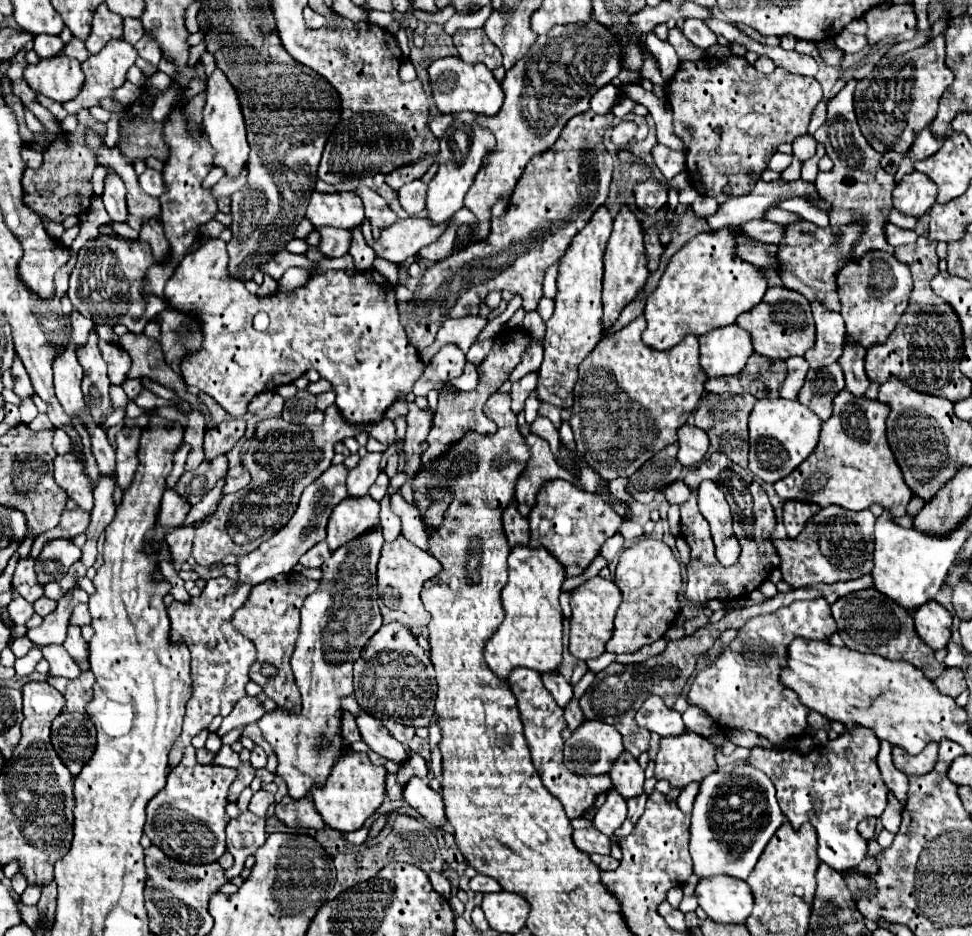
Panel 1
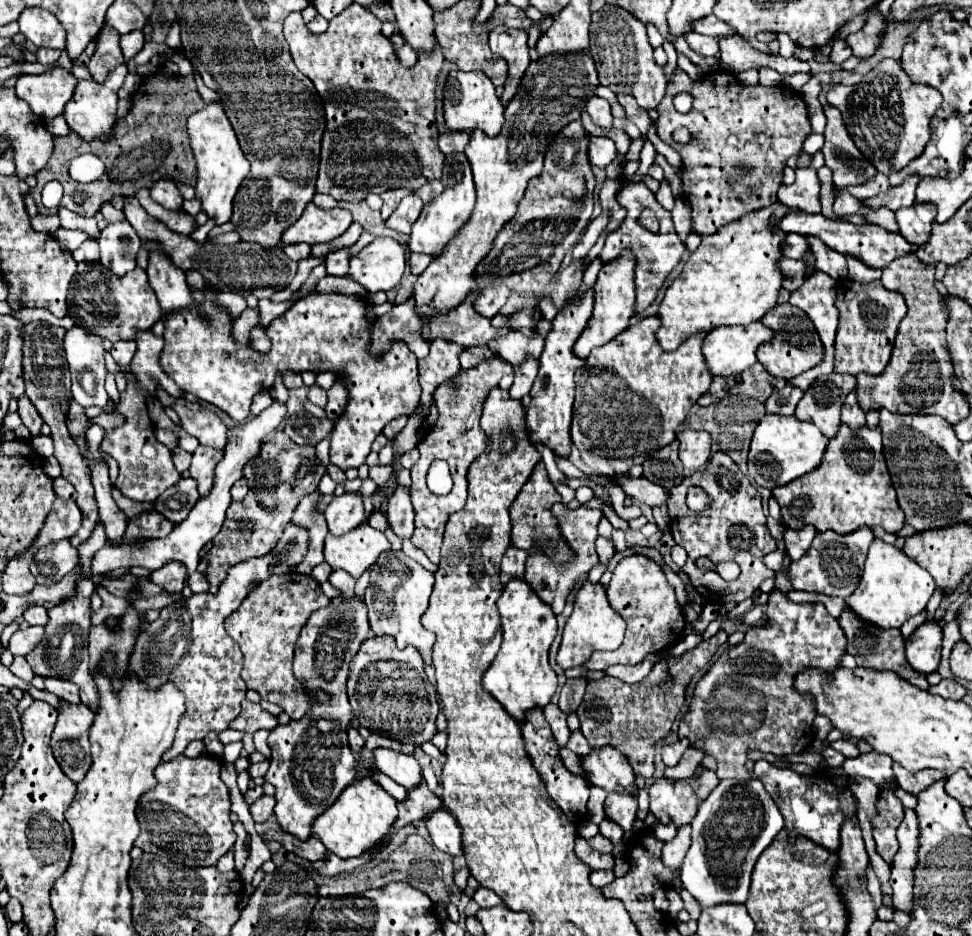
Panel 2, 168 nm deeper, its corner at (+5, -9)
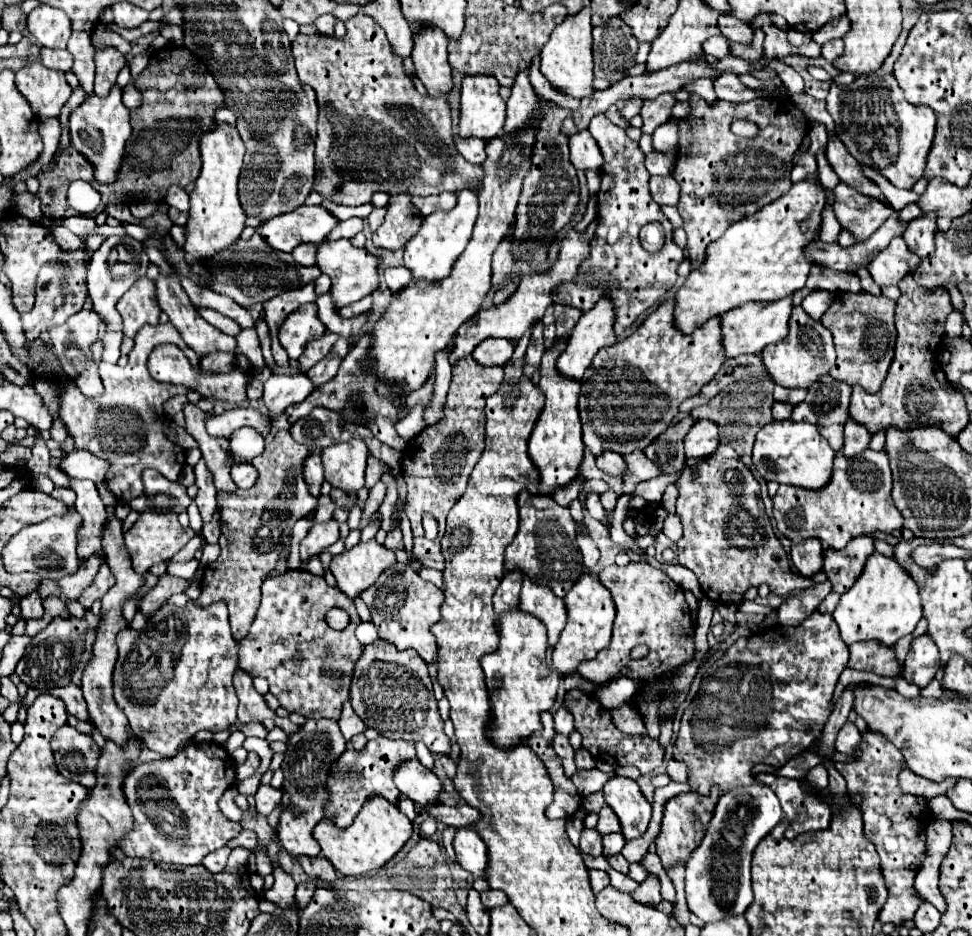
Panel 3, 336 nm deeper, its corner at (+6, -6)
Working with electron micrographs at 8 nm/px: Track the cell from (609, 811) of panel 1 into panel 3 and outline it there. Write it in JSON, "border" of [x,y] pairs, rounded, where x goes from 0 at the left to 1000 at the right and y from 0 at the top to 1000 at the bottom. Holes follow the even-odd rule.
{"border":[[[629,890],[620,894],[620,913],[633,913],[641,907],[641,903],[643,903],[643,894],[639,890]]]}

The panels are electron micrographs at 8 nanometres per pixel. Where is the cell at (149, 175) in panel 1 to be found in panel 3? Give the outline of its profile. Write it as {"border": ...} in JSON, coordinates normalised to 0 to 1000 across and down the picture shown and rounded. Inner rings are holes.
{"border":[[[174,200],[170,208],[170,217],[184,225],[194,225],[194,208],[186,200]]]}

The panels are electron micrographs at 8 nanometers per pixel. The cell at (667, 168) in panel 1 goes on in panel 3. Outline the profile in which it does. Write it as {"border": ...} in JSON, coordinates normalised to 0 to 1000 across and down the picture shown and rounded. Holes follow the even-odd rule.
{"border":[[[670,161],[664,168],[664,178],[670,187],[690,187],[692,185],[692,174],[694,174],[694,163],[676,163]]]}

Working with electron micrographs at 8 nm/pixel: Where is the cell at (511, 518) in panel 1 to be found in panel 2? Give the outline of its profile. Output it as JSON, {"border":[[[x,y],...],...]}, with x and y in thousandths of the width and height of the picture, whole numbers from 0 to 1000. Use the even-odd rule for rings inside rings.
{"border":[[[523,585],[523,590],[516,596],[516,607],[514,607],[514,622],[516,622],[516,626],[521,626],[529,618],[539,618],[541,594],[543,592],[539,588]]]}

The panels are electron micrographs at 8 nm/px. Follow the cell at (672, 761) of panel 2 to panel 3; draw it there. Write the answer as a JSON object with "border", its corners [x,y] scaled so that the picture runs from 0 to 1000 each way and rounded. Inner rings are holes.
{"border":[[[690,811],[690,813],[686,815],[686,826],[688,826],[688,830],[690,830],[692,834],[707,834],[707,819],[705,819],[705,815],[701,815],[701,813]]]}

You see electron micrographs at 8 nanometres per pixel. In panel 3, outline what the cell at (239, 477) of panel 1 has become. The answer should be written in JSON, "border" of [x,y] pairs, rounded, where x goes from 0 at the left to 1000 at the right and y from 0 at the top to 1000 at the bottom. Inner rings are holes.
{"border":[[[250,495],[250,497],[242,497],[238,501],[238,510],[240,510],[240,516],[244,516],[246,522],[256,522],[256,520],[260,520],[260,516],[264,512],[264,503],[260,501],[260,497]]]}

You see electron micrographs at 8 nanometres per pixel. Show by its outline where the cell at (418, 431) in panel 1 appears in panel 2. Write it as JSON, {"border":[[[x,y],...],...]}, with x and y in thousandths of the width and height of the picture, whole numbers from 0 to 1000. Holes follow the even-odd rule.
{"border":[[[412,521],[399,536],[399,560],[409,575],[422,575],[426,568],[426,543],[422,536],[422,524]]]}

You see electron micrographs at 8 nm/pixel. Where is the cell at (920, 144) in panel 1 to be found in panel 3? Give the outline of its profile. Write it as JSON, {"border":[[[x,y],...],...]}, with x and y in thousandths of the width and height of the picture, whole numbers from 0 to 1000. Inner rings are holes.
{"border":[[[863,196],[859,200],[857,225],[863,238],[871,243],[882,253],[882,257],[894,255],[894,251],[921,228],[921,223],[915,217],[894,213],[892,208],[878,204],[869,196]]]}

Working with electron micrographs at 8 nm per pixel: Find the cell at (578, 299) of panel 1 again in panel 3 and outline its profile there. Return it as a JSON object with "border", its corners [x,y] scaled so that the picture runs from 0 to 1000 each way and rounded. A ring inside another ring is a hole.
{"border":[[[583,360],[573,362],[569,371],[561,375],[557,396],[555,396],[557,399],[555,416],[561,422],[561,435],[557,437],[544,469],[544,488],[548,490],[548,495],[555,499],[555,505],[557,505],[557,518],[555,518],[557,529],[565,529],[569,522],[592,512],[596,503],[596,495],[600,490],[600,482],[602,482],[602,475],[598,471],[598,450],[594,441],[596,407],[585,405],[573,396],[573,384],[581,369],[583,369]]]}

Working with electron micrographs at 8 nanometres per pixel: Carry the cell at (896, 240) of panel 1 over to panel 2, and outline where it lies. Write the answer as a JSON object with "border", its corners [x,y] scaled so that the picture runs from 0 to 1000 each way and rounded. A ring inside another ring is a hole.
{"border":[[[813,226],[809,229],[809,233],[805,233],[802,237],[805,246],[809,248],[821,248],[825,252],[840,252],[844,254],[850,263],[854,263],[856,267],[864,269],[864,271],[872,271],[885,280],[889,280],[895,286],[912,286],[920,276],[926,276],[930,271],[942,269],[940,263],[936,263],[936,259],[932,259],[932,254],[928,254],[926,248],[914,248],[905,241],[879,241],[872,239],[868,235],[852,235],[846,229],[831,229],[831,226]]]}

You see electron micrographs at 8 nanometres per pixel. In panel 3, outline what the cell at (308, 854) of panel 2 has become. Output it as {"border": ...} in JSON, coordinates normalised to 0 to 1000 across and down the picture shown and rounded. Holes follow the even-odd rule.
{"border":[[[326,913],[326,918],[310,918],[310,926],[316,935],[328,937],[330,941],[345,941],[347,939],[343,924],[332,913]]]}

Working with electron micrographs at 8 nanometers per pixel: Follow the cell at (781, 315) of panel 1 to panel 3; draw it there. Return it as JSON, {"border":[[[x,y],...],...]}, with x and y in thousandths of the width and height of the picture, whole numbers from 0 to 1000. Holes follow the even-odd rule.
{"border":[[[816,328],[814,341],[812,341],[812,358],[808,364],[799,366],[799,369],[791,369],[783,375],[785,388],[791,396],[791,401],[795,403],[797,409],[806,411],[806,413],[832,413],[838,405],[843,405],[845,401],[849,401],[857,388],[859,388],[859,371],[857,371],[857,362],[855,356],[841,343],[832,341],[832,337],[828,337],[828,332],[824,328]]]}

